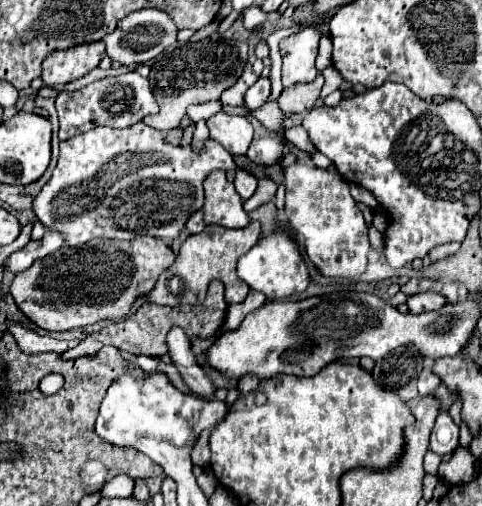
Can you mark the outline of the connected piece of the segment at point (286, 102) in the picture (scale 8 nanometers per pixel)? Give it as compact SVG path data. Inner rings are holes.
M318 75L312 83L306 83L306 85L296 85L294 89L284 89L280 99L278 99L278 105L280 109L288 115L288 113L302 113L302 111L308 111L316 105L318 97L320 97L320 91L322 91L322 75Z

